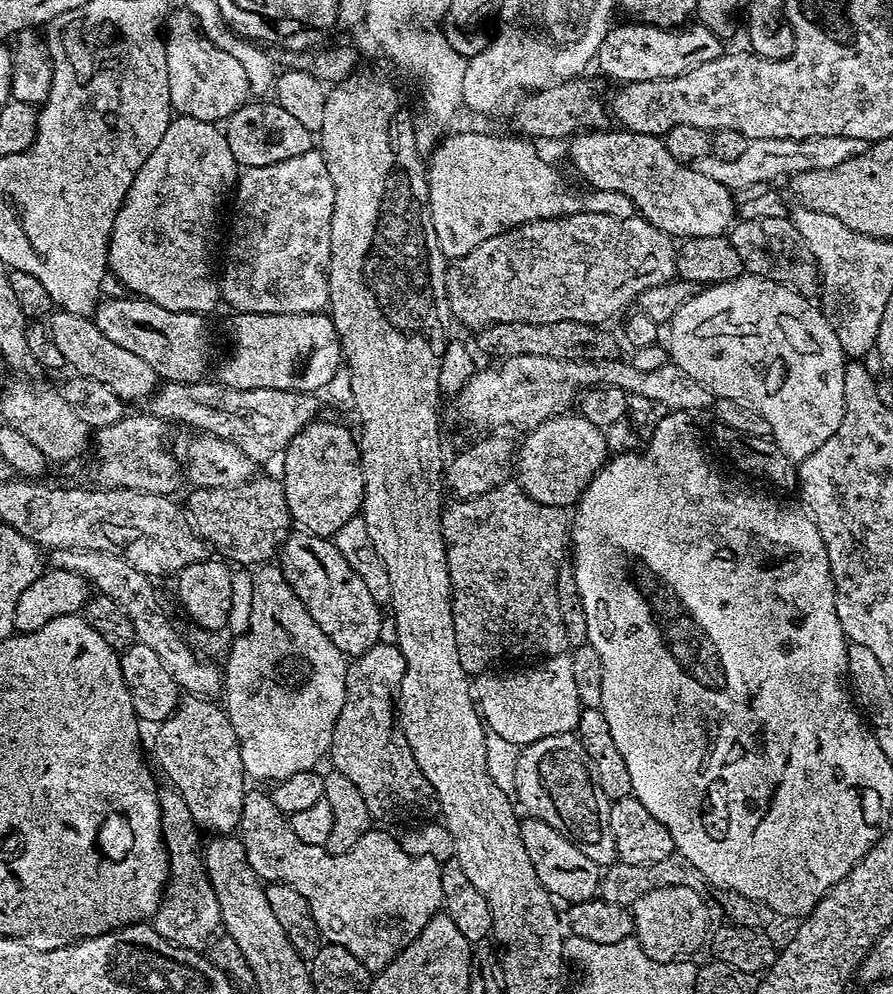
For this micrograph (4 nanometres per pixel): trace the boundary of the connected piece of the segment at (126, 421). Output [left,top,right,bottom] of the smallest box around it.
[94,410,182,496]

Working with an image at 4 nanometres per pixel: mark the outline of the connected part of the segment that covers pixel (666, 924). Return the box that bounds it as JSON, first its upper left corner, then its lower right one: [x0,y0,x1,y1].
[630,886,710,964]

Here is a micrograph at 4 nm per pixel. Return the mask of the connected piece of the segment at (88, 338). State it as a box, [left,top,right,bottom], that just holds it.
[46,310,158,402]

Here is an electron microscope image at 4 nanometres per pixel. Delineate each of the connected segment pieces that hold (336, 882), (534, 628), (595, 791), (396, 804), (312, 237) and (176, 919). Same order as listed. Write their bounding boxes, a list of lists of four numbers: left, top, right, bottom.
[[238,790,444,974],[440,478,571,676],[514,732,617,864],[331,642,438,822],[220,150,334,314],[150,786,222,950]]

